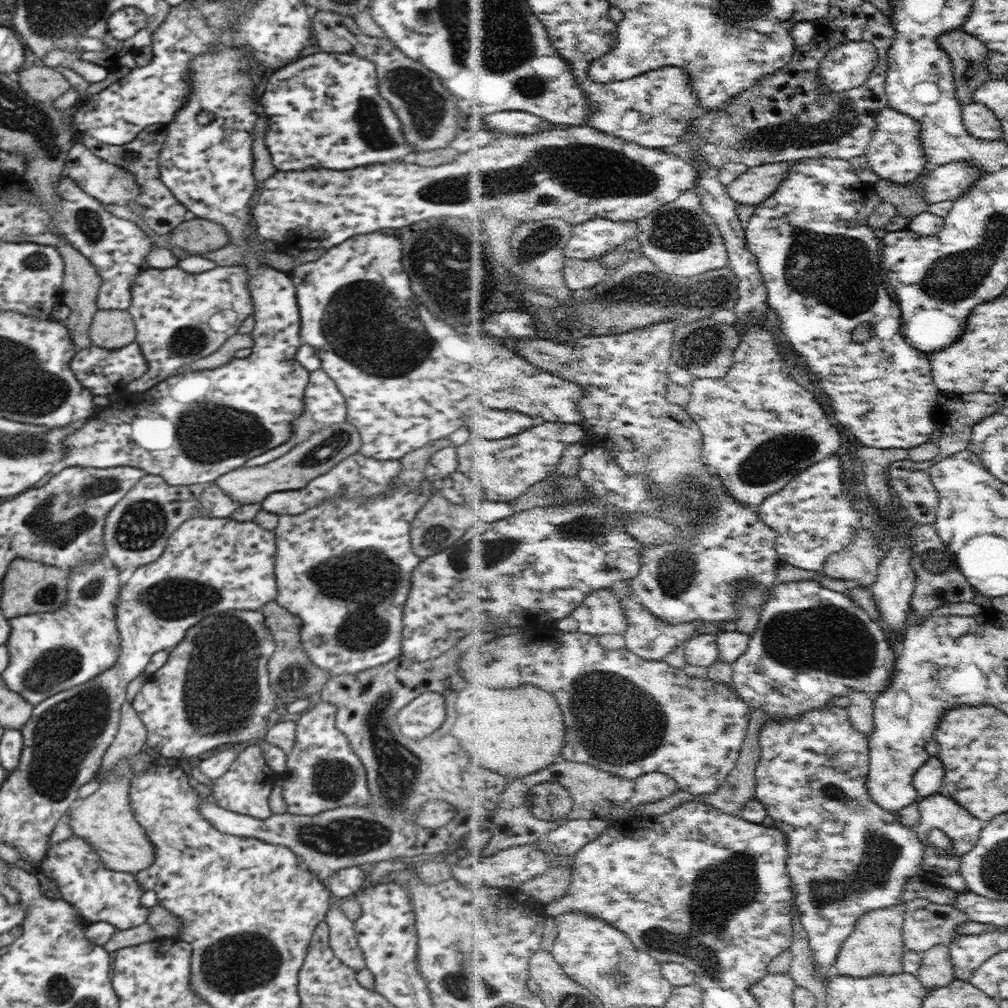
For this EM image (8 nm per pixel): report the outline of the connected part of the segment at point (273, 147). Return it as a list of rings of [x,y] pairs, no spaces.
[[[320,51],[272,72],[264,95],[258,98],[258,102],[262,114],[268,118],[265,142],[276,171],[302,172],[310,168],[338,171],[368,167],[400,161],[406,154],[414,152],[402,133],[402,121],[379,92],[376,71],[375,64],[368,58]]]

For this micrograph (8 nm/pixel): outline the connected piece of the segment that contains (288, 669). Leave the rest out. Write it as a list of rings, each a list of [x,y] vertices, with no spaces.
[[[276,601],[267,603],[260,608],[261,614],[265,617],[265,624],[271,631],[276,643],[276,651],[268,662],[270,686],[280,697],[290,697],[290,700],[301,700],[306,702],[310,696],[317,697],[318,693],[324,688],[326,682],[331,677],[330,673],[322,670],[316,664],[310,662],[308,656],[304,654],[300,646],[301,621],[287,612],[284,607],[279,606]]]

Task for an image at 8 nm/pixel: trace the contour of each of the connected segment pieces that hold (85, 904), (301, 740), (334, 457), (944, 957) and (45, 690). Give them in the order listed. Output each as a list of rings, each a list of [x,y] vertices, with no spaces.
[[[70,835],[66,840],[47,849],[43,858],[40,875],[50,880],[62,899],[70,903],[90,924],[109,922],[117,930],[126,930],[147,922],[151,908],[141,905],[144,894],[135,873],[116,872],[104,868],[99,854],[79,836]]]
[[[317,700],[311,709],[302,713],[296,721],[295,741],[287,754],[286,770],[282,775],[283,791],[287,811],[293,815],[314,816],[315,814],[343,807],[367,807],[371,794],[367,785],[367,774],[362,761],[354,754],[347,736],[336,728],[337,708],[331,702]]]
[[[348,421],[331,424],[314,431],[308,440],[292,447],[284,456],[262,464],[262,466],[242,466],[219,476],[214,484],[218,485],[225,495],[242,504],[256,504],[273,492],[300,490],[309,484],[310,480],[327,473],[347,456],[359,452],[362,439],[358,429]]]
[[[948,945],[933,946],[921,955],[924,961],[916,976],[921,979],[921,983],[926,988],[941,987],[955,979]]]
[[[98,559],[93,563],[80,563],[68,570],[68,598],[64,606],[53,612],[24,615],[10,619],[10,636],[5,642],[9,654],[9,664],[1,677],[6,686],[22,695],[33,705],[58,692],[84,684],[105,670],[112,668],[120,655],[121,638],[116,628],[114,603],[120,594],[120,572],[106,560]]]

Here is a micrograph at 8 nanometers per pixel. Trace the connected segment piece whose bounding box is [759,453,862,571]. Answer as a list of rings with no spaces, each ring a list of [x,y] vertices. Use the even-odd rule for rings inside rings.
[[[838,453],[802,472],[784,490],[761,506],[761,517],[779,532],[777,549],[782,560],[812,571],[824,571],[830,556],[846,550],[862,529],[862,513],[844,492],[844,470]]]

